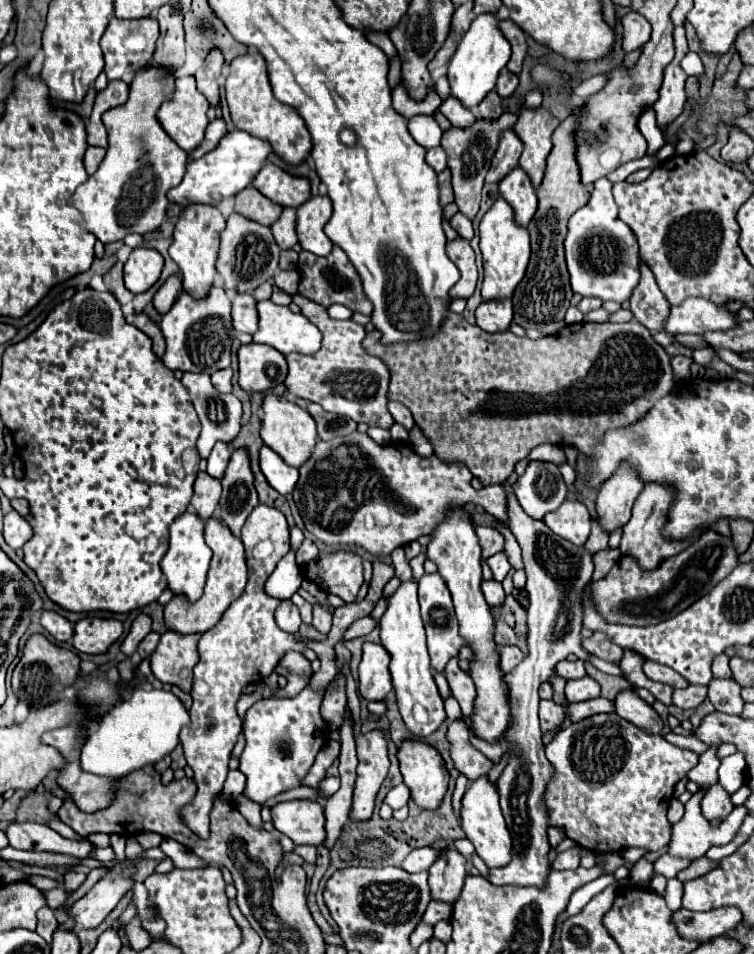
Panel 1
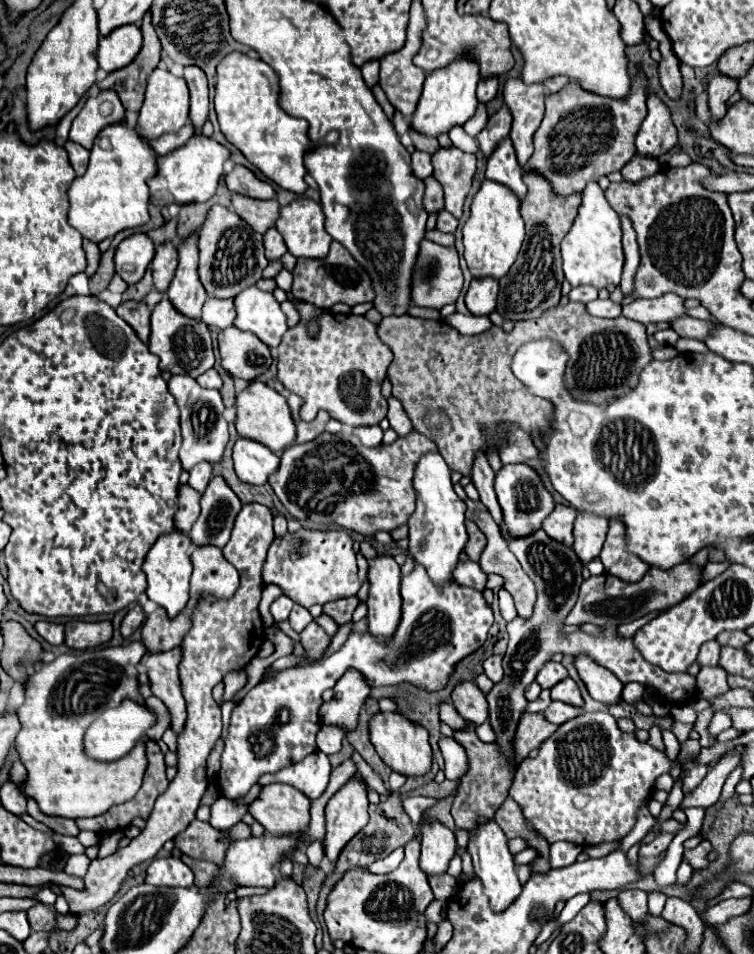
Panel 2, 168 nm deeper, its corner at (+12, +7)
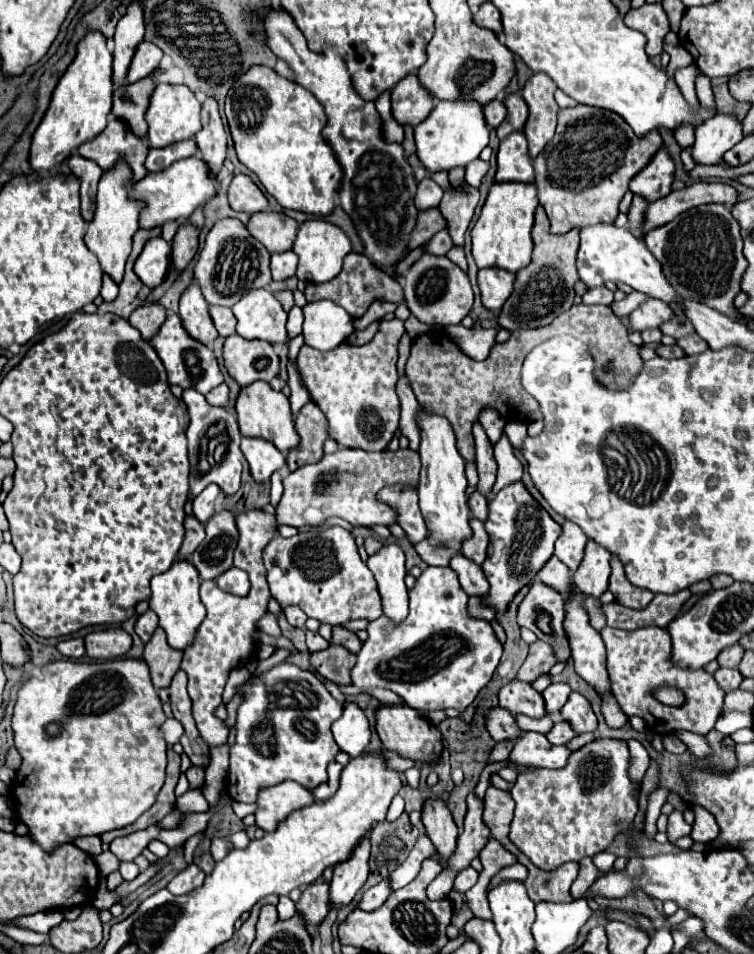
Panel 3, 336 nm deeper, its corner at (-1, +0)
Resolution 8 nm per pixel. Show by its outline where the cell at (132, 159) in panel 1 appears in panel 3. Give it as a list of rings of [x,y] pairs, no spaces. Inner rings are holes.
[[[117,162],[117,166],[109,172],[103,172],[101,182],[99,182],[99,192],[97,192],[97,208],[95,208],[95,216],[87,226],[87,234],[85,234],[85,244],[87,248],[97,256],[97,262],[103,270],[103,274],[111,276],[111,280],[115,284],[119,284],[123,280],[123,268],[127,262],[127,256],[131,254],[131,238],[137,232],[139,224],[139,212],[141,212],[141,202],[133,202],[127,194],[129,194],[129,176],[131,170],[125,162]]]

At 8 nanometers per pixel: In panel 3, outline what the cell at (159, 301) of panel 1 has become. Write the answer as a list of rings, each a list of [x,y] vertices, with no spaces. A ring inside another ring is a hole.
[[[189,222],[179,224],[177,234],[175,234],[173,242],[171,242],[171,246],[173,246],[173,264],[175,264],[175,268],[179,272],[195,256],[197,246],[199,246],[199,232],[201,232],[201,228],[197,228],[197,226],[189,224]]]

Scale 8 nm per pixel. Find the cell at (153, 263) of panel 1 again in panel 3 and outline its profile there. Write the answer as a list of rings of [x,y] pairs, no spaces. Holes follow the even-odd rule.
[[[151,238],[135,262],[135,274],[145,286],[155,288],[165,280],[169,264],[171,246],[163,238]]]

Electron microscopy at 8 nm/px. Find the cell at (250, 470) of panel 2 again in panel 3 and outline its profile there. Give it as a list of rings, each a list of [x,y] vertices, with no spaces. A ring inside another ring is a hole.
[[[241,438],[241,452],[249,462],[251,476],[257,482],[269,480],[275,470],[281,470],[287,466],[279,450],[271,442],[265,442],[261,438]]]

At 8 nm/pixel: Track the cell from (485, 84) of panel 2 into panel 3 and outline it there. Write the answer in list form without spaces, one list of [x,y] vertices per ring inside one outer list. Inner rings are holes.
[[[493,100],[493,102],[489,102],[489,104],[483,108],[483,114],[485,114],[487,126],[489,126],[489,128],[497,128],[497,126],[505,120],[507,108],[503,106],[501,100]]]

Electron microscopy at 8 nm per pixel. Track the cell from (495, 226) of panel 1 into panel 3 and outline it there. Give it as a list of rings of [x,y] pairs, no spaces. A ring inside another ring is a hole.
[[[495,182],[489,190],[489,196],[483,204],[481,216],[471,230],[473,238],[473,258],[479,268],[503,268],[509,272],[517,272],[531,262],[533,240],[533,214],[537,202],[537,188],[535,184],[525,182]]]

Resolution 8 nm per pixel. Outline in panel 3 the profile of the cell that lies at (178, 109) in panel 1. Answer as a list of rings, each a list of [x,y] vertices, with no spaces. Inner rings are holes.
[[[159,84],[151,94],[151,102],[145,114],[149,126],[149,142],[153,148],[163,148],[173,142],[181,142],[193,138],[197,130],[201,130],[201,104],[195,94],[187,86],[173,86],[173,84]]]

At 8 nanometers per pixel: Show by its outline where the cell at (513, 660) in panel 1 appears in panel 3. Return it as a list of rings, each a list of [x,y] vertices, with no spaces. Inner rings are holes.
[[[513,680],[501,688],[499,706],[509,710],[513,716],[517,716],[517,714],[525,714],[531,718],[545,716],[543,696],[537,690],[533,690],[531,684],[525,684],[519,680]]]

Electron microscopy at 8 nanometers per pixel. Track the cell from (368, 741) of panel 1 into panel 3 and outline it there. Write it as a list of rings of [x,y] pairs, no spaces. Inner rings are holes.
[[[363,838],[353,858],[341,862],[333,870],[333,880],[329,888],[329,906],[341,908],[349,904],[355,898],[357,890],[365,884],[367,876],[369,876],[369,838]]]

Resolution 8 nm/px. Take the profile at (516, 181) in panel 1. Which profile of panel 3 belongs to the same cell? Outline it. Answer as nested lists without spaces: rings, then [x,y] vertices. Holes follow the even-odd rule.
[[[513,132],[501,140],[497,154],[497,182],[533,182],[533,166],[527,154],[527,140],[523,132]]]

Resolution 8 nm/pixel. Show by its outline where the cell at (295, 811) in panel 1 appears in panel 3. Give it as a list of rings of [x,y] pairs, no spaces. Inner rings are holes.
[[[279,782],[277,786],[267,786],[257,796],[257,810],[255,810],[257,826],[263,828],[265,832],[273,832],[285,816],[313,802],[315,802],[313,794],[297,782]]]

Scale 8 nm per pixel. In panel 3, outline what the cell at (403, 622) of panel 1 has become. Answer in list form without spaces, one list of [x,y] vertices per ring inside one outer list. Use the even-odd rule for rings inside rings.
[[[385,544],[377,554],[369,556],[367,568],[373,572],[383,600],[383,614],[393,622],[403,622],[407,616],[407,588],[405,588],[405,554],[397,544]]]

